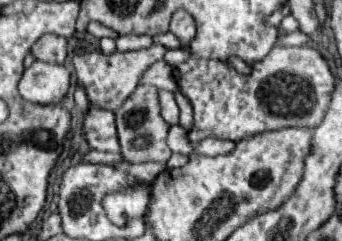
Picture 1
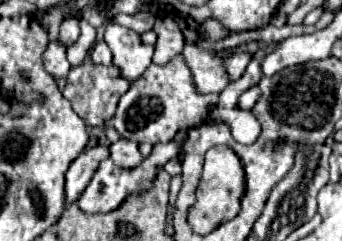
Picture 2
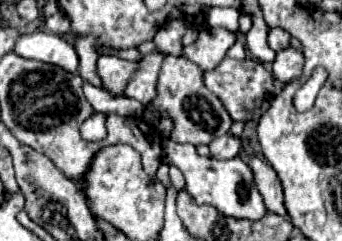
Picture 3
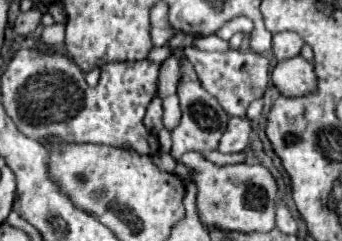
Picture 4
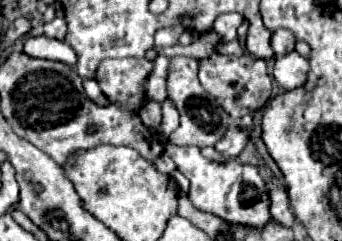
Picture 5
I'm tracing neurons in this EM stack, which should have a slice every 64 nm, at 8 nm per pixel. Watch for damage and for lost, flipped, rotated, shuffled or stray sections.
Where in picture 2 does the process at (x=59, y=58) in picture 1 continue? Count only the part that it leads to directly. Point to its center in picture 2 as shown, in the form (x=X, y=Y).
(x=69, y=31)

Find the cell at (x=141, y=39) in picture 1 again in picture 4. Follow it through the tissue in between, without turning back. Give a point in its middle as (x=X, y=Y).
(x=204, y=43)

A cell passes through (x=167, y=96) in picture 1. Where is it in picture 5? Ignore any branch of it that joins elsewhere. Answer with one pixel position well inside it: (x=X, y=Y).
(x=170, y=115)

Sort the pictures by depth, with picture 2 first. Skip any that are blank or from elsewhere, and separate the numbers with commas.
2, 3, 5, 4, 1

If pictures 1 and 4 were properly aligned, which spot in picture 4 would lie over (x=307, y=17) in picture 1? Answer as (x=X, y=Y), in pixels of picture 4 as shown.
(x=34, y=17)

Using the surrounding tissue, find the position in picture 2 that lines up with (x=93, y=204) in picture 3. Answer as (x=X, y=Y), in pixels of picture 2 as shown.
(x=248, y=204)

